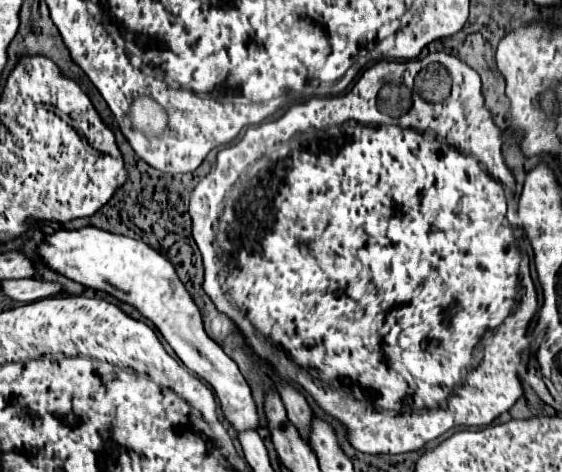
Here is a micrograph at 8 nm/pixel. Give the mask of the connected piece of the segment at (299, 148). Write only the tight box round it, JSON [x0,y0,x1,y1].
[188,52,538,454]

